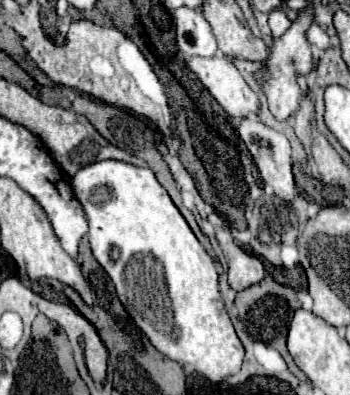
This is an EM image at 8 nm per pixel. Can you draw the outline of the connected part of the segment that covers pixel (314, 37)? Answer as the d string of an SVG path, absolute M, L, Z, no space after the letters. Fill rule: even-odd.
M310 24L310 28L306 30L306 40L310 42L310 44L314 44L316 48L320 48L320 50L326 50L326 48L330 48L330 40L328 40L328 34L318 26L318 24Z

